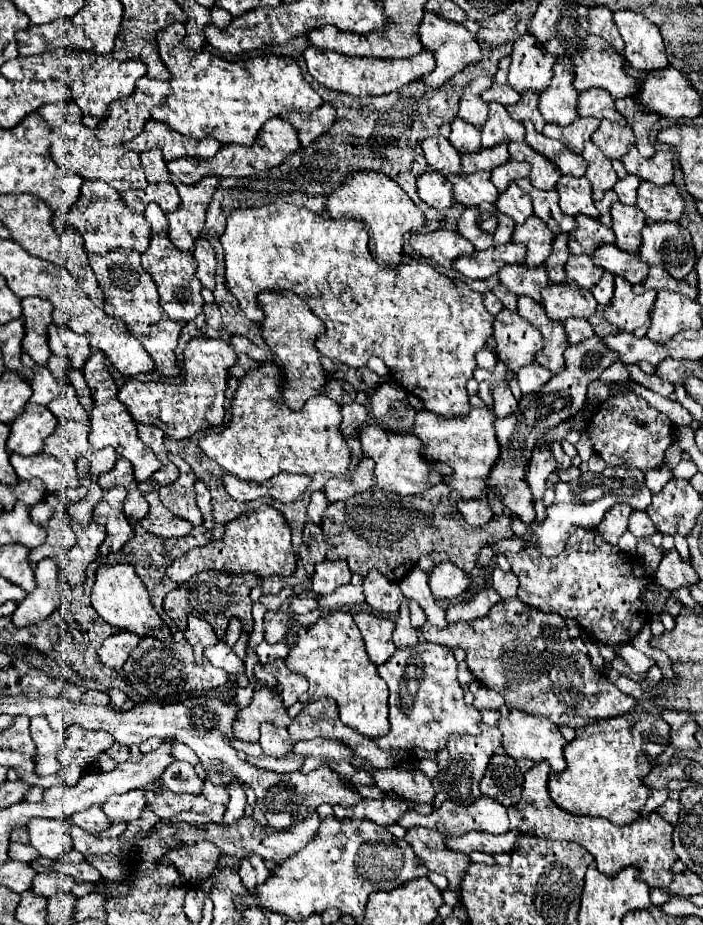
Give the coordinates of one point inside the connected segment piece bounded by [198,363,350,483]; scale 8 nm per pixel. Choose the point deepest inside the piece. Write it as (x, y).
(263, 437)

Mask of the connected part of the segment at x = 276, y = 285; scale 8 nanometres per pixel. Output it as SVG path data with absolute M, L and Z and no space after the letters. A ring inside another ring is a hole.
M272 203L272 205L262 205L262 207L250 207L250 209L236 209L228 215L226 219L226 229L222 233L222 247L224 247L224 261L226 261L226 285L230 293L238 299L240 309L246 313L246 317L254 323L258 323L258 301L256 295L262 291L294 291L298 297L302 297L310 309L324 321L324 335L316 339L316 349L330 359L338 359L342 363L348 363L350 367L362 367L370 357L380 357L386 367L390 369L396 385L406 389L408 393L414 393L428 411L442 415L442 417L464 417L470 411L468 403L468 391L466 391L466 381L472 377L472 371L476 369L476 359L474 355L486 347L486 339L492 335L492 315L484 309L482 305L482 293L468 289L466 285L460 283L454 285L446 275L438 273L432 265L422 263L422 261L406 261L396 267L380 267L372 255L368 253L368 235L364 229L364 223L352 221L352 219L330 219L320 213L312 213L304 207L290 205L290 203Z

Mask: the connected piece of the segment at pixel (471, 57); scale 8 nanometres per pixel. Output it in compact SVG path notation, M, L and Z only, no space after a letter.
M426 13L420 27L418 27L418 37L420 37L420 43L424 49L432 51L434 57L436 57L436 69L430 73L430 75L424 75L420 81L428 87L440 87L444 81L452 79L458 71L462 71L468 63L476 63L482 59L482 51L480 51L480 45L476 43L476 37L474 33L470 33L468 29L464 29L462 25L458 23L452 23L452 21L446 21L438 15L432 15L432 13Z

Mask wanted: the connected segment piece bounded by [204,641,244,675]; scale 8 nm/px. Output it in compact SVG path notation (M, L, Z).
M218 641L216 645L204 649L204 655L208 657L208 661L214 667L224 669L228 675L236 675L236 673L244 673L244 663L236 657L236 653L222 641Z

